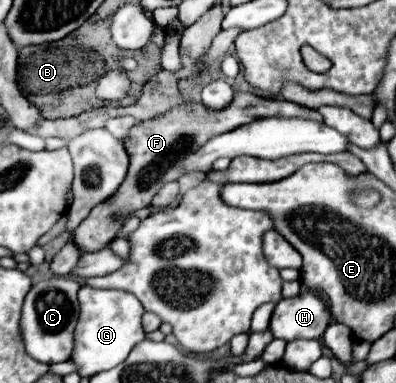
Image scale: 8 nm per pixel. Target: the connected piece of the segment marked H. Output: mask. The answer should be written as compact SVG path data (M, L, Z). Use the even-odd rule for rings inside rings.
M302 292L294 298L282 298L276 304L274 314L270 318L270 330L274 338L292 342L298 338L316 340L324 334L330 324L330 312L324 302L316 296L316 292Z

